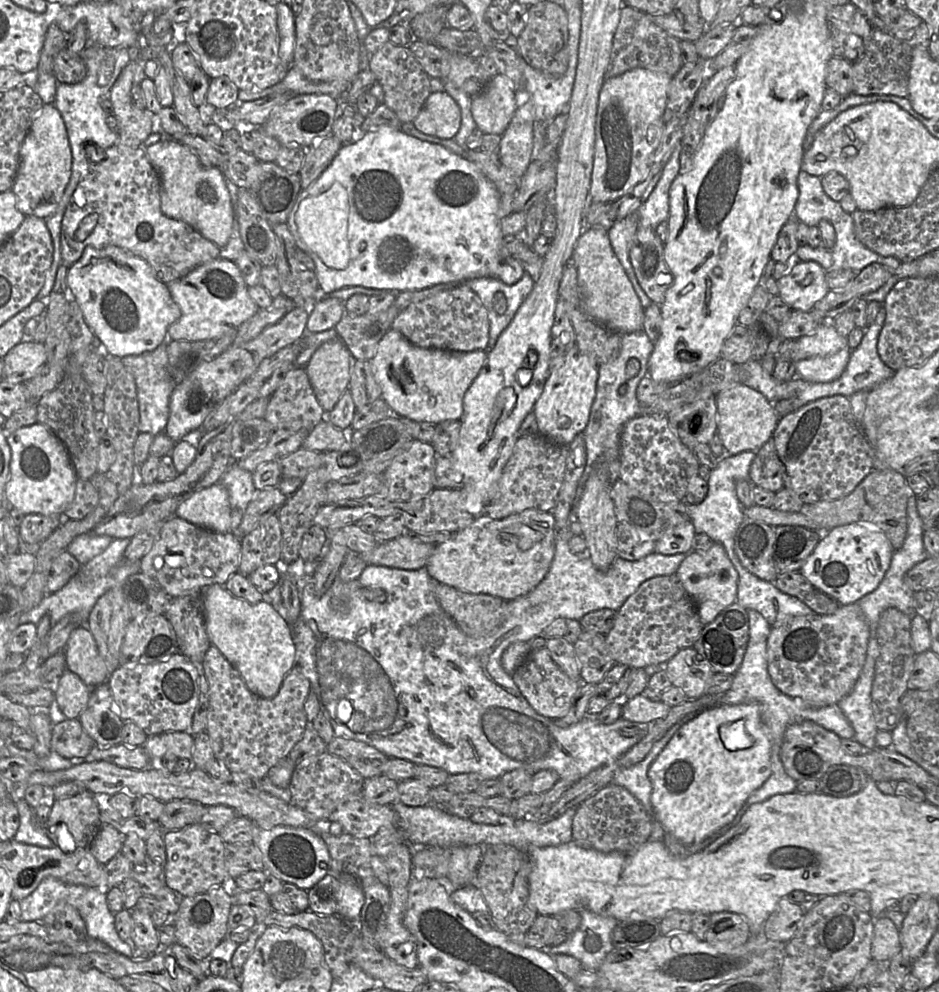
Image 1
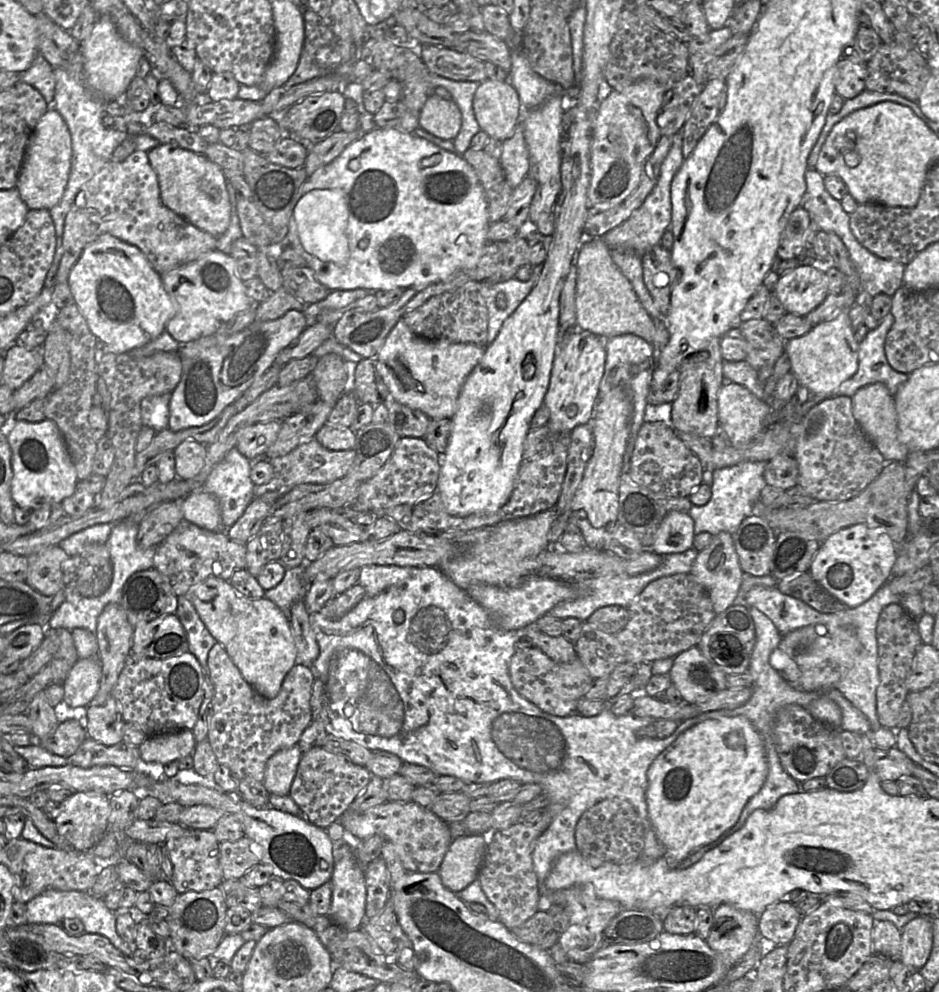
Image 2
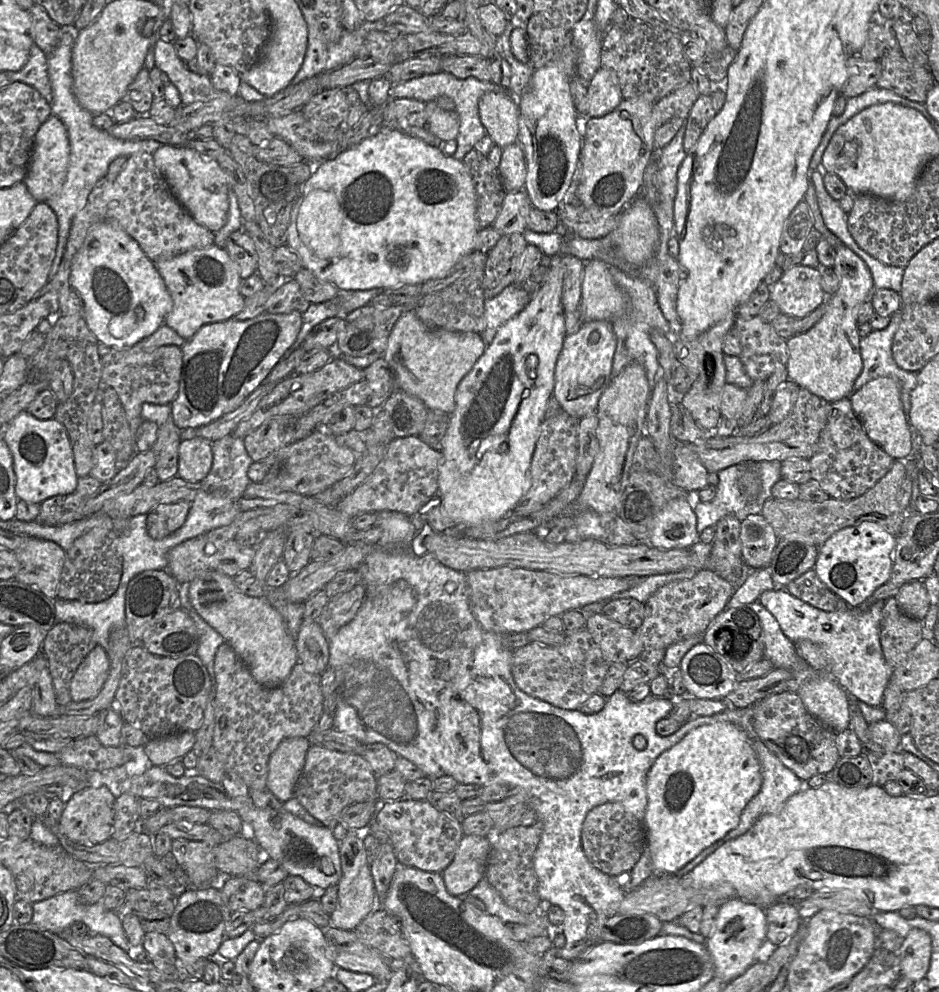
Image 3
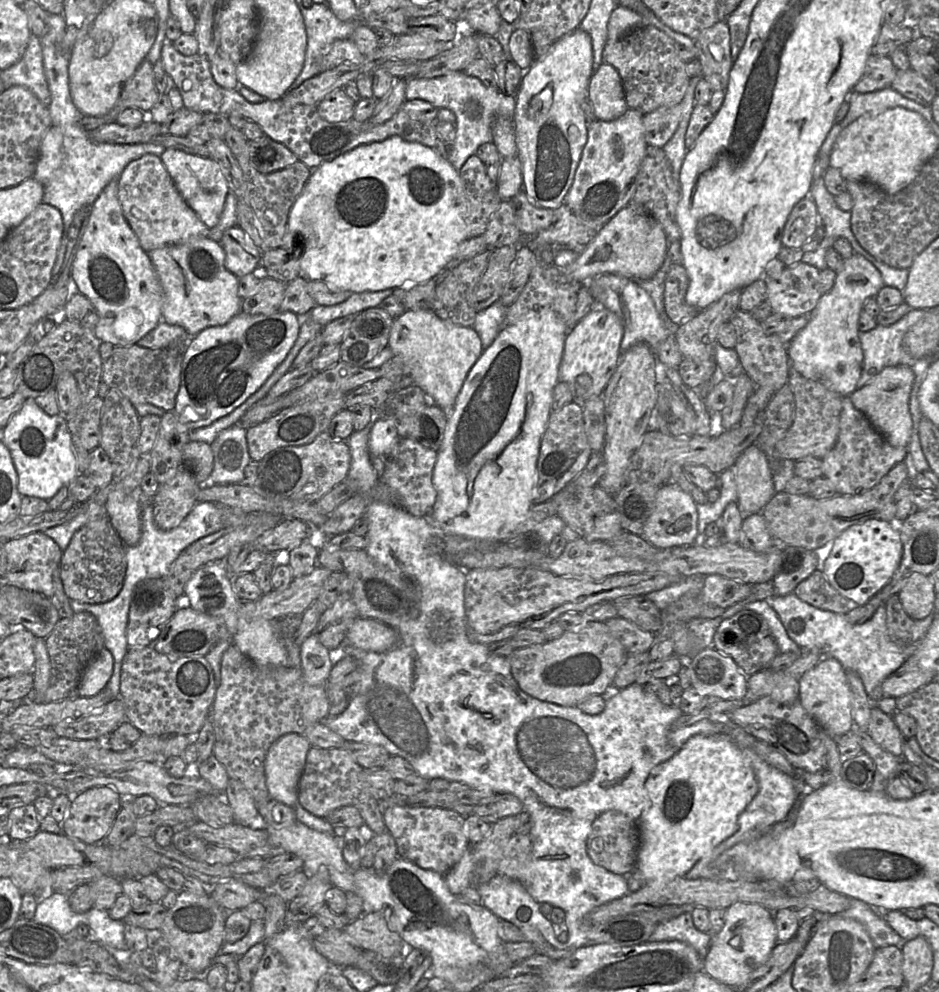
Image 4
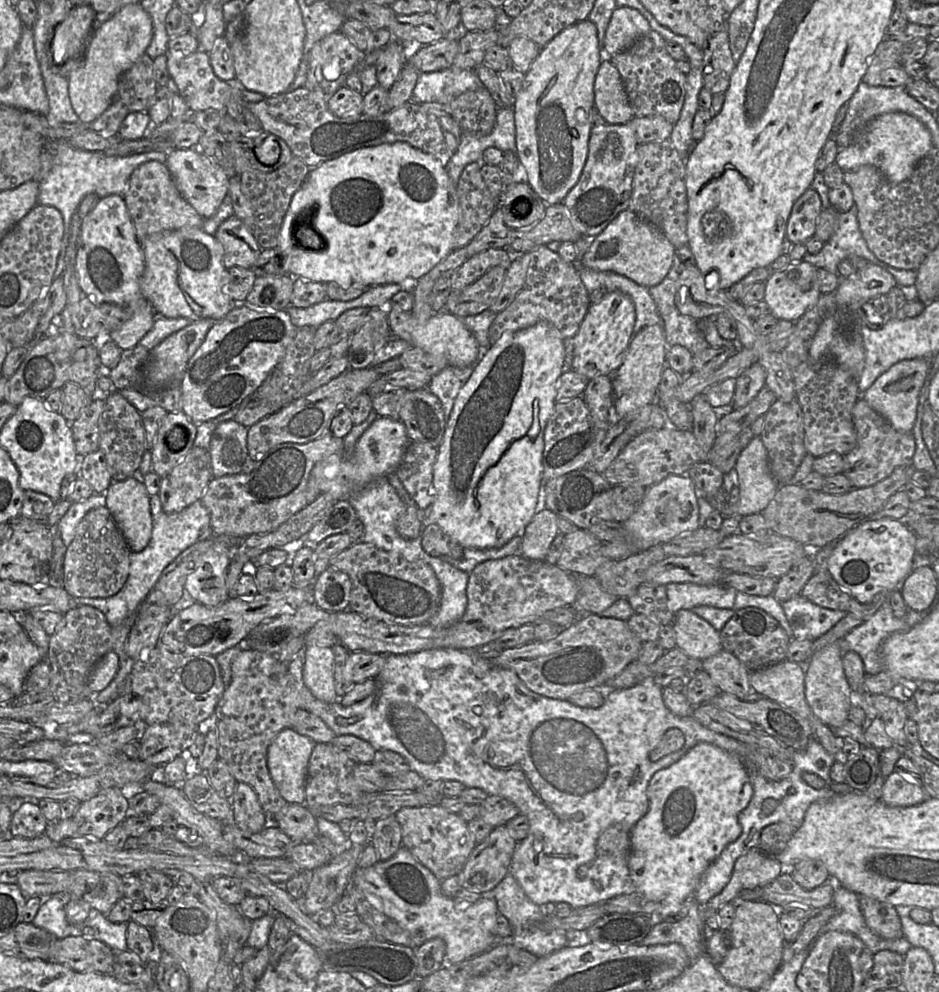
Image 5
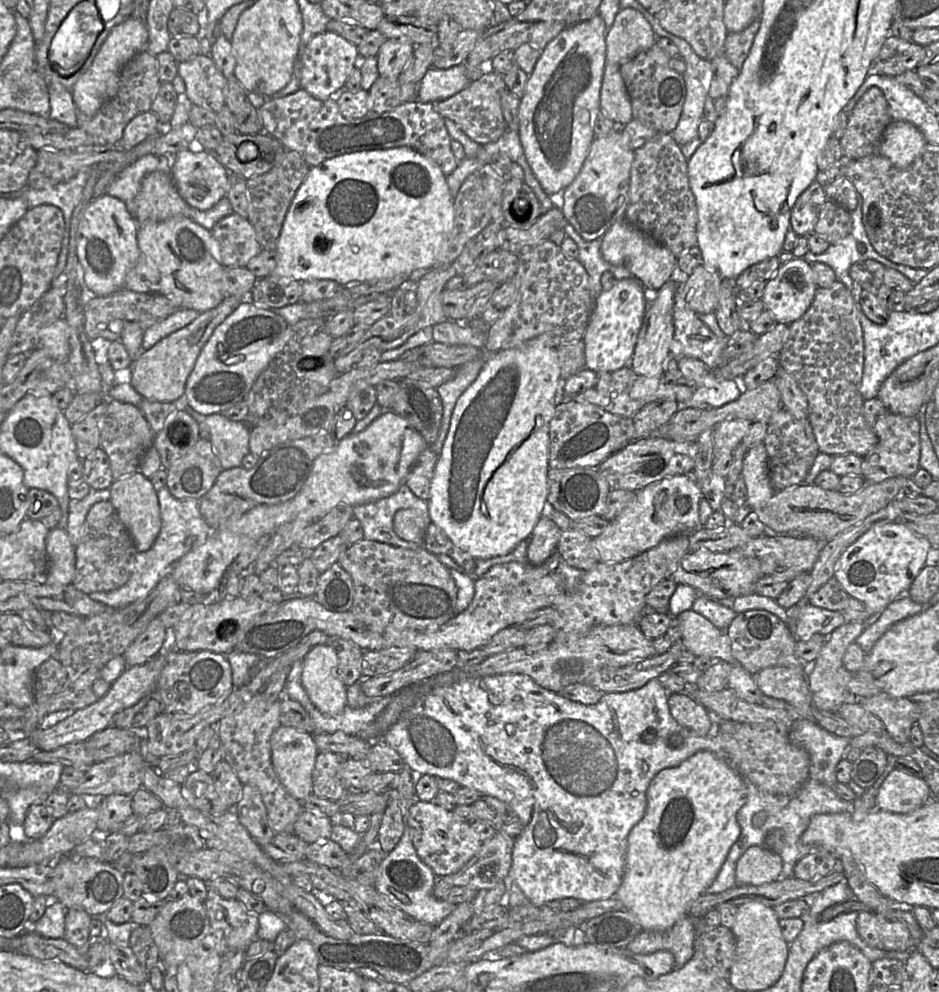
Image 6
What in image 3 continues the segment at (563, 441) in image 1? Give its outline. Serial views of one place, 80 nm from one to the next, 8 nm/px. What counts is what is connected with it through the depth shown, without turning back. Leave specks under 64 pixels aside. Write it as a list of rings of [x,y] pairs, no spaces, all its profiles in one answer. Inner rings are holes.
[[[603,320],[585,321],[577,332],[565,337],[556,362],[552,393],[561,410],[578,420],[596,412],[599,399],[612,380],[616,344],[611,322]]]

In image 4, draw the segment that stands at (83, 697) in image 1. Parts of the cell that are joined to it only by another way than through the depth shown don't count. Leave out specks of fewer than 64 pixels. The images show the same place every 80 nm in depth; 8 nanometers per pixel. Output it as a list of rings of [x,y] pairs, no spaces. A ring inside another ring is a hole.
[[[103,648],[85,667],[77,688],[77,696],[91,697],[103,691],[112,676],[113,665],[113,655]]]

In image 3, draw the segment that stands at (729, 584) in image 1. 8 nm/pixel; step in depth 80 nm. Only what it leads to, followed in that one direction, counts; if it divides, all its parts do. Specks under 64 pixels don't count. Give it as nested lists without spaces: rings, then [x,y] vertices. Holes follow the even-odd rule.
[[[728,514],[725,517],[723,517],[717,524],[716,524],[716,533],[715,533],[715,537],[713,539],[712,542],[712,550],[710,553],[710,556],[708,557],[708,567],[704,568],[704,569],[710,569],[712,571],[714,571],[715,573],[717,573],[719,576],[721,576],[722,578],[724,578],[725,580],[727,580],[735,589],[735,592],[744,584],[744,582],[746,581],[748,574],[752,571],[752,570],[757,570],[757,569],[751,569],[749,566],[747,566],[743,560],[743,556],[742,556],[742,551],[741,551],[741,540],[740,540],[740,531],[741,531],[741,524],[742,521],[735,515],[735,514]]]

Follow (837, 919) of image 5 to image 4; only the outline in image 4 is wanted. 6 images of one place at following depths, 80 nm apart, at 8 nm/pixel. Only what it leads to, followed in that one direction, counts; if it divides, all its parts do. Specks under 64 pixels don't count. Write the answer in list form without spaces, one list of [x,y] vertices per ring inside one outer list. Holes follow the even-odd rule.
[[[851,899],[848,909],[841,914],[834,915],[840,915],[861,923],[866,928],[876,949],[888,946],[896,946],[901,949],[906,942],[887,924],[875,908],[858,899]]]

